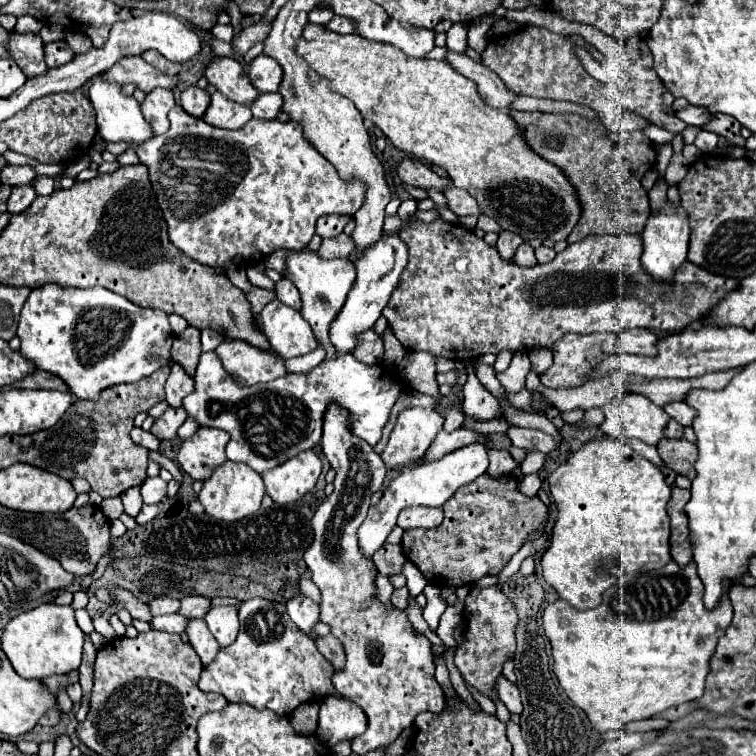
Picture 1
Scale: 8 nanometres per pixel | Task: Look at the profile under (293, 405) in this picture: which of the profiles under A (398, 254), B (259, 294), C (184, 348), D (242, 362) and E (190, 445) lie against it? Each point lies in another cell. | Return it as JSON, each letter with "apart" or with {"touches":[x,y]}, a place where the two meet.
{"A":{"touches":[344,354]},"B":"apart","C":{"touches":[197,363]},"D":{"touches":[236,380]},"E":{"touches":[222,429]}}

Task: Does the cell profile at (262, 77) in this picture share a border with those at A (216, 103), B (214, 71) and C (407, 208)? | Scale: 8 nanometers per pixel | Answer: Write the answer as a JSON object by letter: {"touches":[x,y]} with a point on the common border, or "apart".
{"A":"apart","B":{"touches":[252,83]},"C":"apart"}

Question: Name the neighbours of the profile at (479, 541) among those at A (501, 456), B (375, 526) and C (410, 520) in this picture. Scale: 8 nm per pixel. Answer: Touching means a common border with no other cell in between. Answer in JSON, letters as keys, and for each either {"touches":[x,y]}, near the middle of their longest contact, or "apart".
{"A":{"touches":[495,477]},"B":{"touches":[463,486]},"C":{"touches":[430,528]}}

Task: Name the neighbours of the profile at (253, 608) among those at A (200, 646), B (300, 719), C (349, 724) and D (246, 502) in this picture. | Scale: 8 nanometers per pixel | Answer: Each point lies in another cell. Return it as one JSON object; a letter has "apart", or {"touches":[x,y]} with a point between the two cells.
{"A":{"touches":[214,658]},"B":{"touches":[303,703]},"C":{"touches":[325,697]},"D":"apart"}

